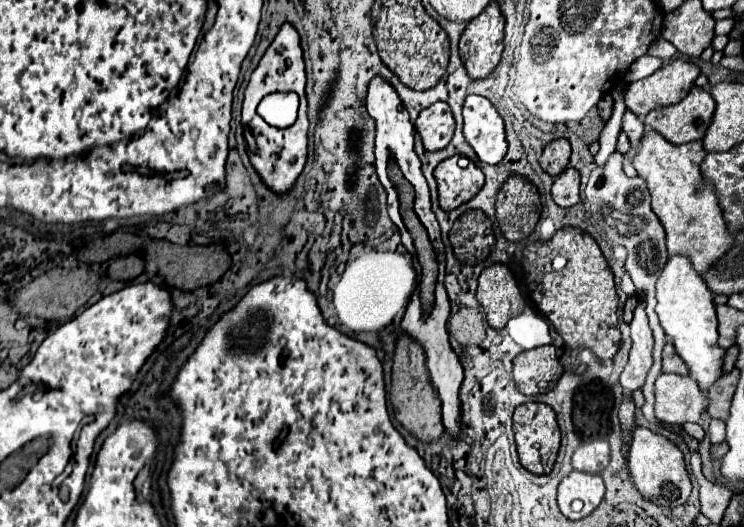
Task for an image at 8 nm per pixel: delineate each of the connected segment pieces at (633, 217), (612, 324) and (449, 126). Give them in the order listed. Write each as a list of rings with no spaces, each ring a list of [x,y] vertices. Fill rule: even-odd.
[[[614,152],[610,160],[606,162],[604,168],[594,168],[590,174],[590,180],[586,184],[586,200],[590,202],[592,216],[596,218],[598,226],[602,232],[608,236],[610,242],[622,244],[628,250],[628,260],[626,260],[626,270],[636,286],[636,290],[646,292],[646,314],[650,328],[656,338],[654,350],[662,352],[664,348],[664,330],[658,326],[658,316],[654,312],[656,298],[654,298],[654,284],[668,260],[666,254],[666,244],[664,244],[664,228],[658,220],[658,216],[650,208],[650,192],[644,184],[644,180],[638,178],[628,178],[622,170],[622,154]]]
[[[562,228],[550,242],[534,242],[524,248],[522,266],[530,272],[528,286],[538,310],[552,322],[568,348],[588,348],[598,360],[612,360],[620,348],[618,330],[618,296],[614,274],[594,242],[594,238],[580,228]],[[564,256],[566,266],[556,272],[552,260]]]
[[[434,102],[424,108],[416,120],[416,130],[426,150],[442,150],[450,144],[454,134],[454,118],[446,102]]]

